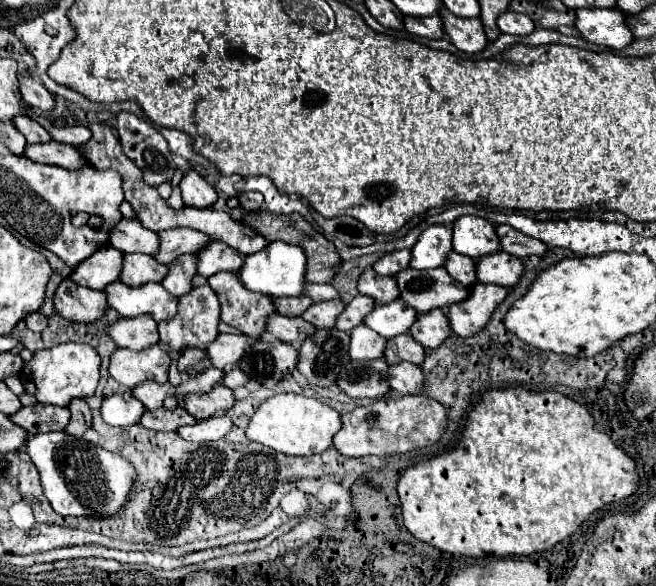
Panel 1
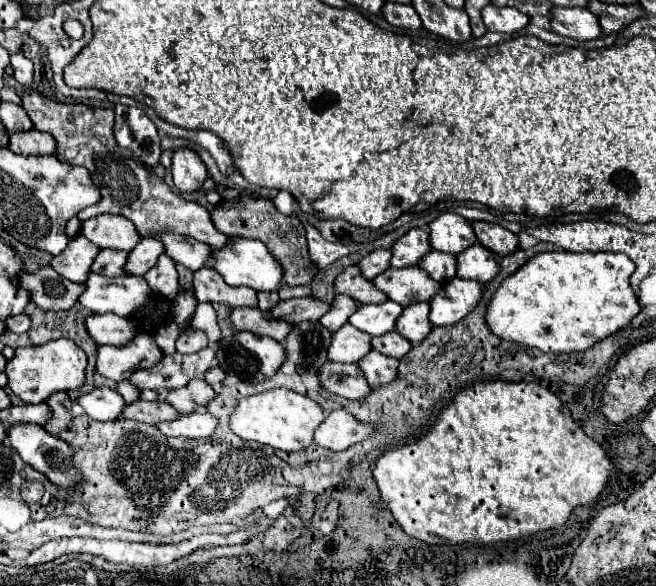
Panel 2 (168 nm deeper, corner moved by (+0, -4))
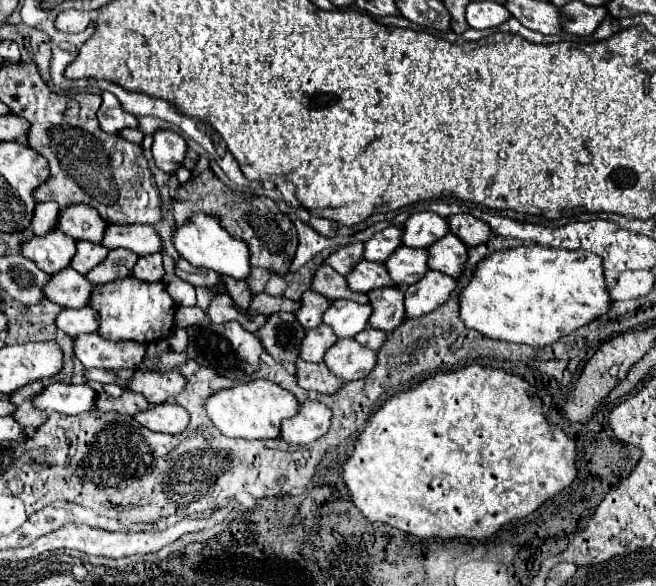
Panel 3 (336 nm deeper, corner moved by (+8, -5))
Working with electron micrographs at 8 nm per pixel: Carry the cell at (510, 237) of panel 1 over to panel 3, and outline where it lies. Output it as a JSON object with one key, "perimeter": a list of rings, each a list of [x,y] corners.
{"perimeter":[[[456,214],[456,216],[450,216],[448,218],[448,226],[450,226],[450,232],[458,238],[462,238],[462,242],[466,246],[480,246],[480,244],[486,244],[488,238],[492,236],[492,228],[474,218],[472,214]]]}

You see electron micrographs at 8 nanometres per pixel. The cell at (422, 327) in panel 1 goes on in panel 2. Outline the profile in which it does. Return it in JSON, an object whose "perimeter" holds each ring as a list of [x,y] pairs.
{"perimeter":[[[412,303],[402,309],[402,315],[398,317],[396,331],[406,337],[412,343],[420,343],[430,333],[430,321],[428,321],[430,305],[428,303]]]}

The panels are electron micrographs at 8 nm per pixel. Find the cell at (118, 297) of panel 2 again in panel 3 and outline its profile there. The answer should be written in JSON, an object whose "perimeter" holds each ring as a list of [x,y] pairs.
{"perimeter":[[[66,268],[66,272],[50,276],[50,284],[46,284],[46,298],[64,308],[84,308],[90,306],[94,288],[96,284],[84,274],[74,272],[74,268]]]}

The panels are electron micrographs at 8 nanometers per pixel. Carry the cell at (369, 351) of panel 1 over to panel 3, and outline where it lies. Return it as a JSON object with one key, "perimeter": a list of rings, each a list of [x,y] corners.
{"perimeter":[[[322,324],[314,330],[306,332],[306,338],[302,340],[302,358],[306,362],[324,362],[324,354],[330,350],[330,346],[334,346],[338,340],[338,336],[334,336],[332,328]]]}

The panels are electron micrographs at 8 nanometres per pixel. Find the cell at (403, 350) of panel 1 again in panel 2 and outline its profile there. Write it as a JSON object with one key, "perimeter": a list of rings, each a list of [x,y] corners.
{"perimeter":[[[390,331],[380,337],[372,337],[372,349],[390,355],[394,359],[402,359],[410,351],[410,347],[412,347],[410,341],[402,339],[402,335],[398,335],[396,331]]]}

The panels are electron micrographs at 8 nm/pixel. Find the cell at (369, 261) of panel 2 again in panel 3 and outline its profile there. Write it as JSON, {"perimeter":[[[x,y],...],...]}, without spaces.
{"perimeter":[[[350,244],[340,248],[338,252],[334,252],[332,256],[328,256],[326,264],[330,264],[338,274],[348,276],[352,272],[352,268],[364,258],[364,244]]]}

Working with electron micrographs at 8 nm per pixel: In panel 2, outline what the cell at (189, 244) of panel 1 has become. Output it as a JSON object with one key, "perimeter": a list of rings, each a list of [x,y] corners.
{"perimeter":[[[142,237],[138,247],[134,247],[134,251],[128,253],[126,273],[142,277],[150,267],[154,267],[158,255],[162,255],[162,253],[164,253],[164,247],[162,247],[162,243],[158,239]]]}

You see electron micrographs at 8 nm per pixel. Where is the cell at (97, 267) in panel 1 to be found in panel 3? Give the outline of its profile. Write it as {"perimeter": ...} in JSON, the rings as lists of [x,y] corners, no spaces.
{"perimeter":[[[58,228],[46,236],[34,236],[22,244],[22,256],[28,256],[46,274],[58,274],[68,268],[76,254],[76,240]]]}

